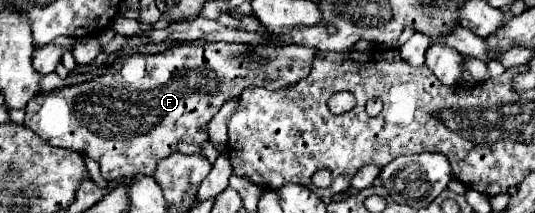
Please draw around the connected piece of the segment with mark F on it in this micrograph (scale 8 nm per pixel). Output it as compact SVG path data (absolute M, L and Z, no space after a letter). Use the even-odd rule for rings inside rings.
M208 42L204 46L194 46L194 44L180 44L174 46L166 52L160 54L134 54L134 56L126 56L122 60L114 60L112 64L108 64L104 68L104 72L92 80L74 84L74 86L64 86L52 92L40 92L34 98L30 98L28 106L26 106L26 122L24 126L28 126L30 130L34 130L36 134L40 134L40 138L44 138L48 144L52 146L60 146L60 148L68 148L68 150L76 150L82 152L86 156L90 156L92 160L96 160L100 164L100 172L106 180L116 180L116 178L132 178L136 174L144 174L144 176L152 176L158 162L168 158L170 154L178 152L178 144L180 142L192 142L192 144L204 144L208 140L208 122L216 116L216 112L222 108L222 104L232 98L238 96L244 88L248 86L262 86L268 90L278 90L280 86L288 86L292 82L300 82L300 78L306 78L312 70L312 58L314 58L316 50L306 48L306 46L296 46L296 44L284 44L284 46L252 46L252 54L250 54L250 44L226 44L226 42ZM252 56L260 58L260 60L252 60Z

